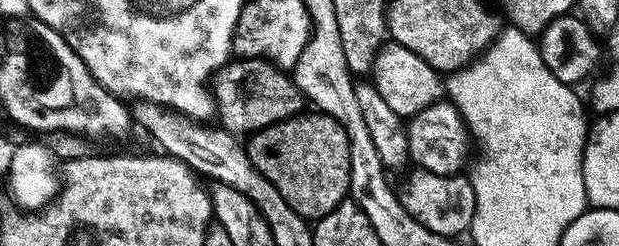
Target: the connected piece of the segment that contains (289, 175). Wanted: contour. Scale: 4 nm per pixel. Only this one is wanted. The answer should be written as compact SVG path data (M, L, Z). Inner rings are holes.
M299 114L249 133L244 147L252 166L284 194L284 202L307 222L327 216L350 191L350 143L343 128L330 116Z

